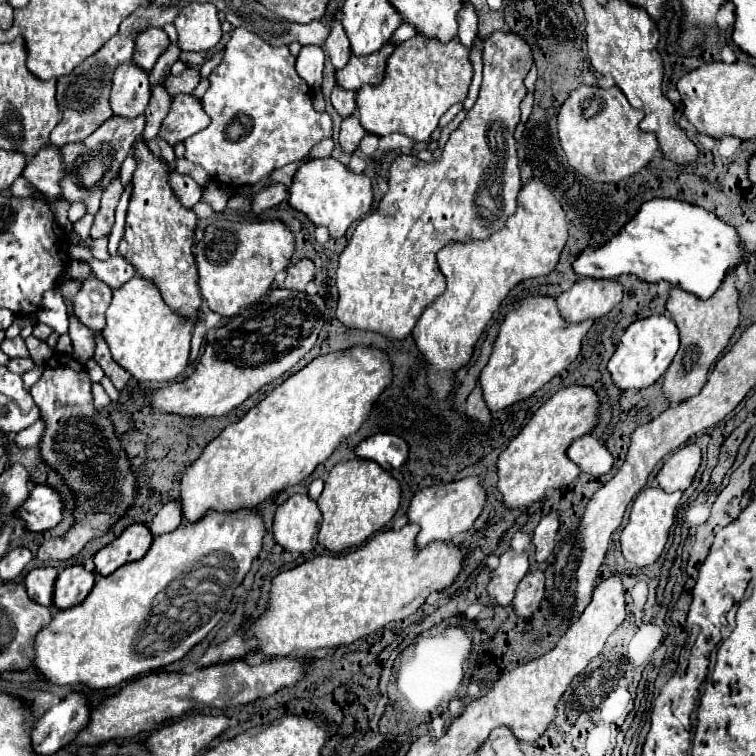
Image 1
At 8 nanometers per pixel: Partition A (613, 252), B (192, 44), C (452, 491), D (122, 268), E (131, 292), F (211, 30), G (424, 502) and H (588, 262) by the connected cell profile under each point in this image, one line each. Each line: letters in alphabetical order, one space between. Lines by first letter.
A H
B F
C G
D
E

